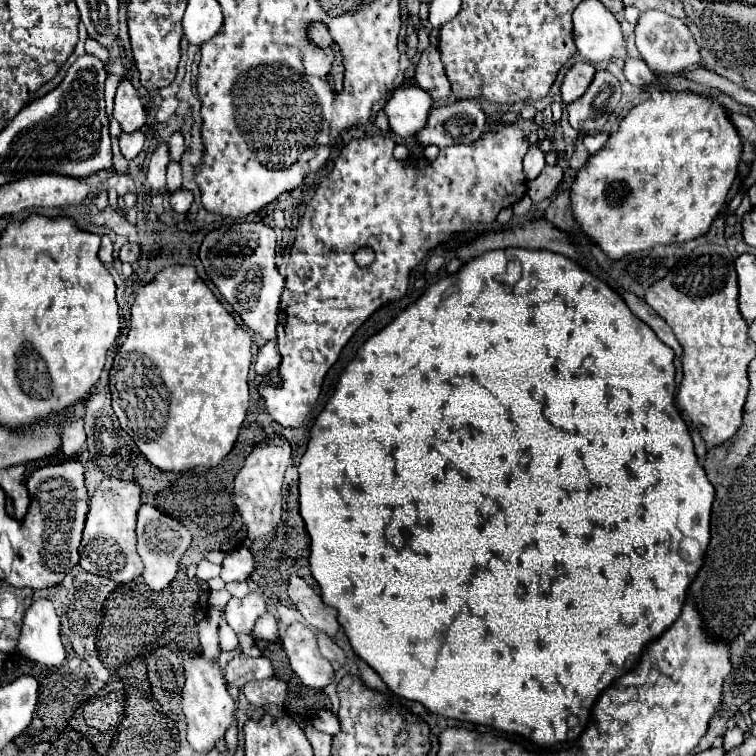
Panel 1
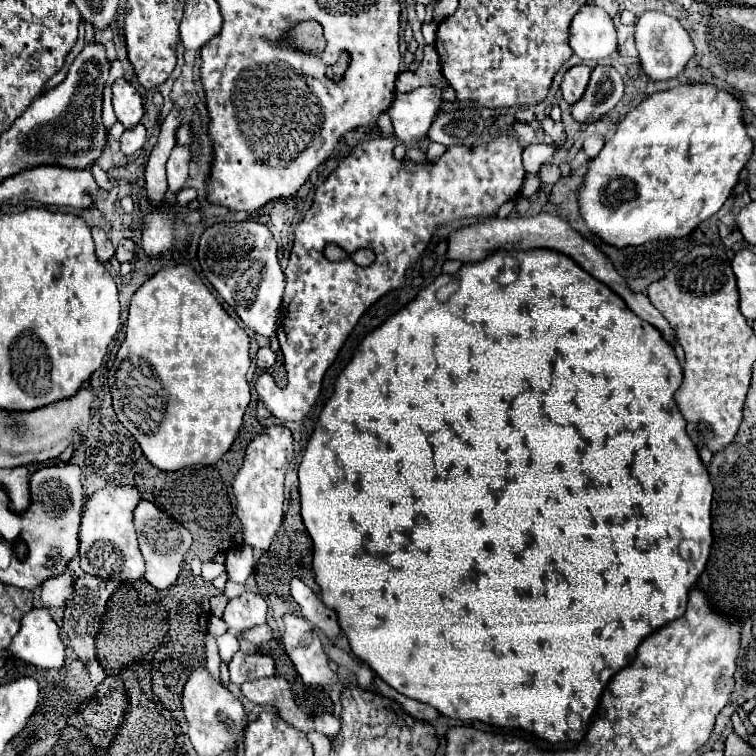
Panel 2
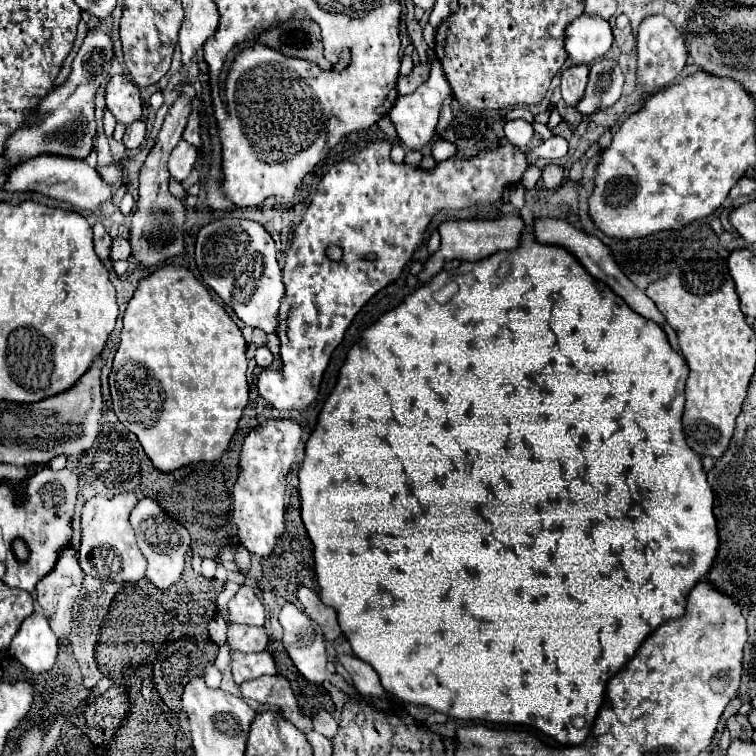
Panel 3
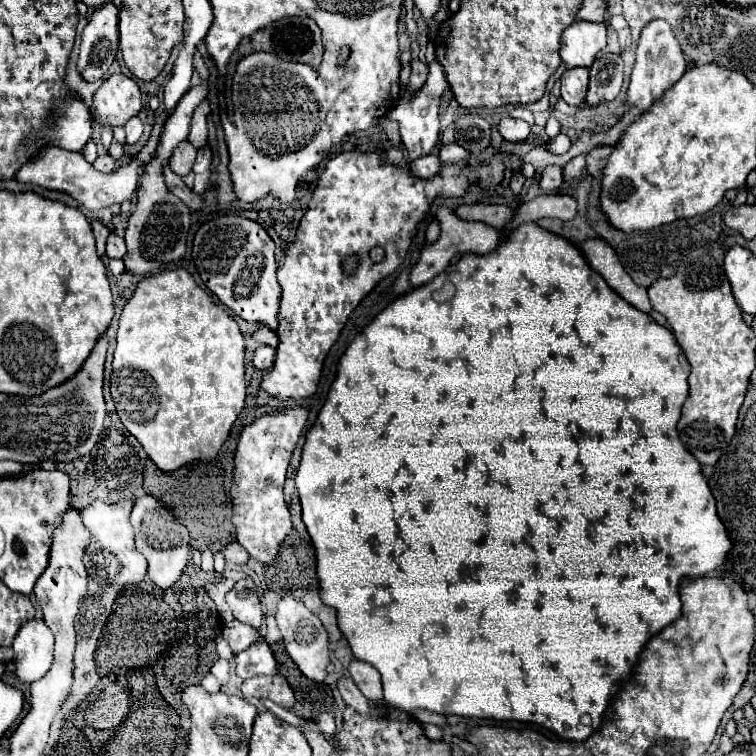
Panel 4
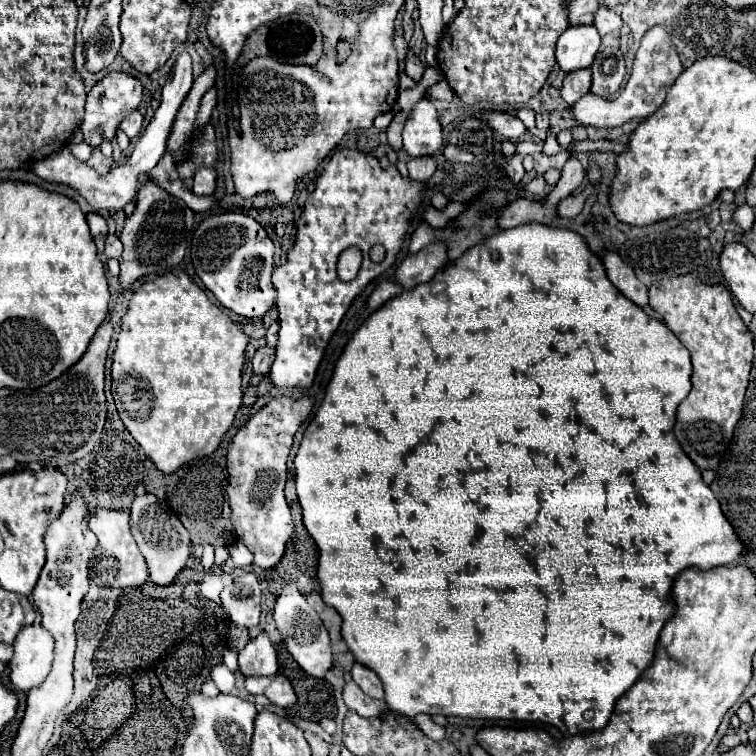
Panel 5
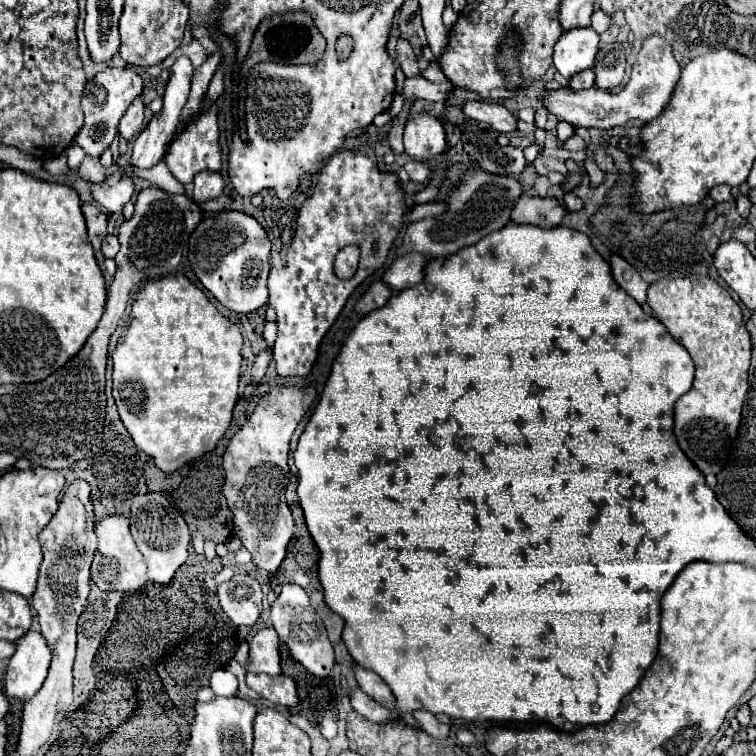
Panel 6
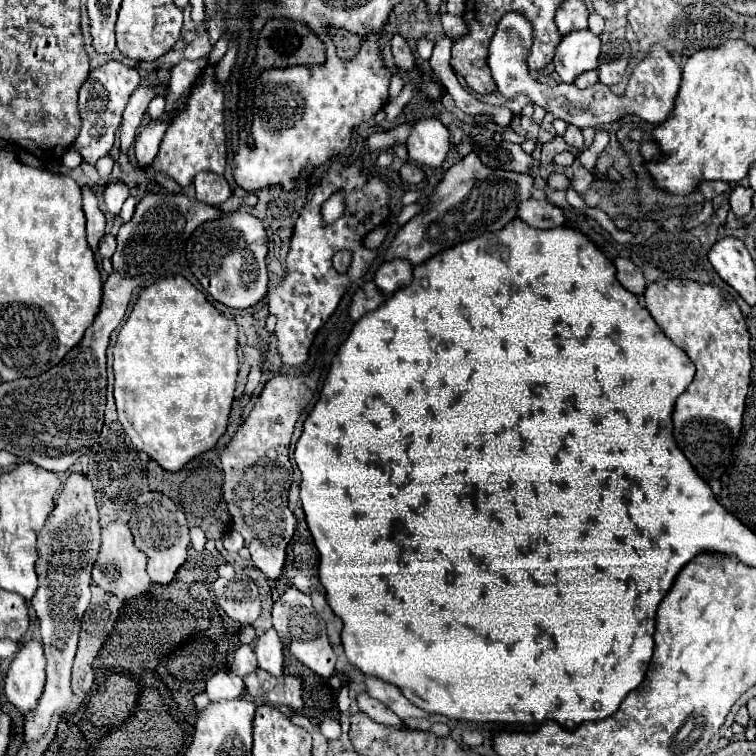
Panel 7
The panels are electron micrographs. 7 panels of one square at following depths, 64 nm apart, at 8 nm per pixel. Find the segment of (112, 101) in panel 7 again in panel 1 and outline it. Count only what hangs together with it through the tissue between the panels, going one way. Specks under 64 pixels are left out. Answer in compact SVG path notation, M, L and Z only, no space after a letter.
M120 80L118 84L114 98L114 118L120 122L124 132L134 132L146 122L146 112L140 102L140 96L128 80Z

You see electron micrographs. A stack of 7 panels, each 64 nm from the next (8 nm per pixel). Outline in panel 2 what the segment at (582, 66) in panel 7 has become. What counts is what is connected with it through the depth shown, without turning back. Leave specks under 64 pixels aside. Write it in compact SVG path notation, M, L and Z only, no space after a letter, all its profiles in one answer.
M582 6L570 24L570 48L582 62L598 62L616 50L616 28L602 8Z

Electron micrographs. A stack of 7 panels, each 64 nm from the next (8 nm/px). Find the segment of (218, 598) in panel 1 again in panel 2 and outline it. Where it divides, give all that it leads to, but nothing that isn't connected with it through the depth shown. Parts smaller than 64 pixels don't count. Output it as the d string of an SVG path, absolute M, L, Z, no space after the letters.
M219 594L210 599L211 614L215 617L222 618L228 599L224 594Z

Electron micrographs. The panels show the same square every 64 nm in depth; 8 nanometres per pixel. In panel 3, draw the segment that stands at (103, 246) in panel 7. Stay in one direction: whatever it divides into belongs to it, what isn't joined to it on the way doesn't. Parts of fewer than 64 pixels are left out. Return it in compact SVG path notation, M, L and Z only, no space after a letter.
M114 238L112 240L112 250L110 250L110 258L112 260L128 260L130 256L130 244L126 238Z

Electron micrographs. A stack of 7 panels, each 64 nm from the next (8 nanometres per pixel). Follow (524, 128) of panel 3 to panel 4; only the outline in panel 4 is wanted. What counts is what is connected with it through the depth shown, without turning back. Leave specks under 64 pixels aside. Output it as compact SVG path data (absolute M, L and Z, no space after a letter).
M502 118L498 124L498 130L508 142L526 140L530 134L530 126L524 120L516 120L516 118Z

